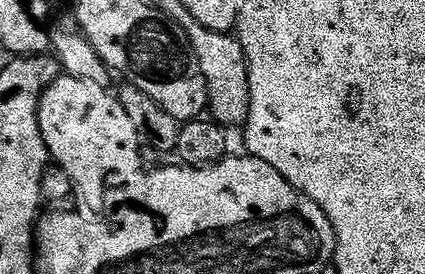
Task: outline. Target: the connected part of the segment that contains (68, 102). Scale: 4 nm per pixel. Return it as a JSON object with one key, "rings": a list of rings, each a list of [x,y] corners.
{"rings":[[[61,74],[40,99],[40,128],[51,162],[70,177],[75,189],[102,193],[116,172],[141,170],[142,140],[126,109],[109,89]]]}

